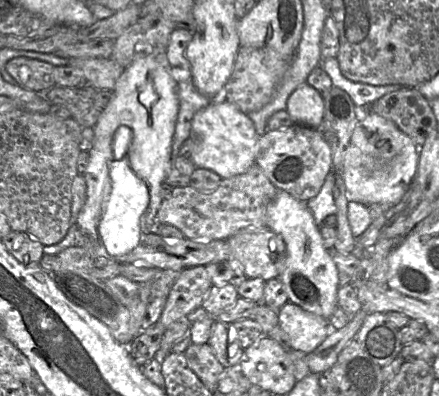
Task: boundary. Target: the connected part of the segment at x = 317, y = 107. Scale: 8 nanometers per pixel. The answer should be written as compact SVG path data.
M303 83L290 95L286 111L296 124L316 128L324 119L324 107L320 93Z

